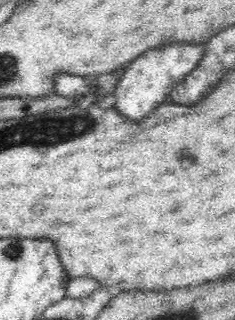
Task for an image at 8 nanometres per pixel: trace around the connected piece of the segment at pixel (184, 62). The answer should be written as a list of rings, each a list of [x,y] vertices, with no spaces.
[[[170,43],[162,49],[154,49],[146,55],[142,54],[138,59],[125,65],[124,75],[116,84],[108,104],[130,121],[146,119],[158,106],[169,102],[168,98],[174,85],[198,65],[204,48],[204,43],[182,43],[182,45]]]

